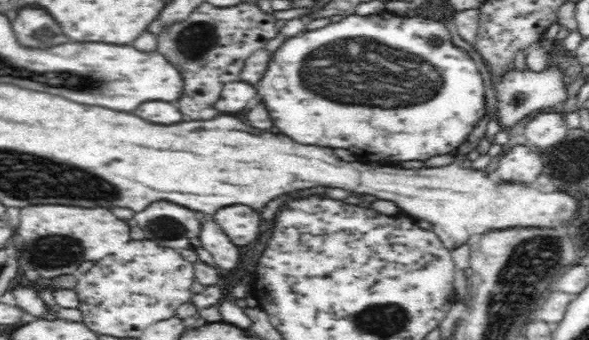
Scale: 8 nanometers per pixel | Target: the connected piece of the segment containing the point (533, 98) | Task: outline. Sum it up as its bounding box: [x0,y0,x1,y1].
[497,71,567,125]

